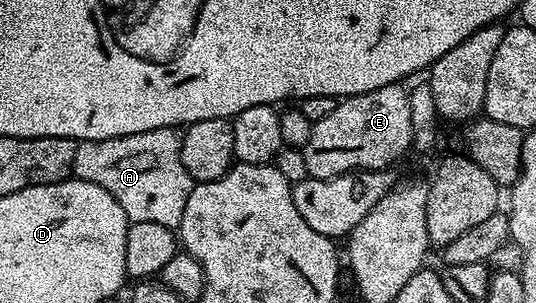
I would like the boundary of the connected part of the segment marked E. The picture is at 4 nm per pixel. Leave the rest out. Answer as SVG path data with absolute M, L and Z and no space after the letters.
M403 83L390 86L378 86L366 94L343 97L326 114L326 118L315 121L310 130L310 138L302 149L306 158L306 170L314 180L325 180L342 175L343 172L379 172L391 169L395 160L403 158L413 147L413 135L410 118L409 89Z

